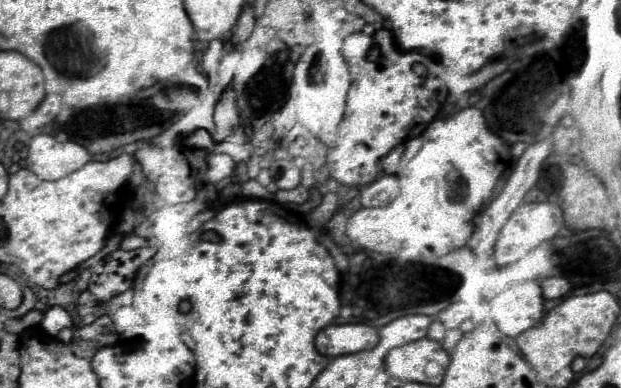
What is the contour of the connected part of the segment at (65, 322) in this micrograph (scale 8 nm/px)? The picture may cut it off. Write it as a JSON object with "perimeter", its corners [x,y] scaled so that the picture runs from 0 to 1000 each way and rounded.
{"perimeter":[[[79,794],[72,804],[72,820],[66,825],[66,845],[85,871],[95,861],[95,851],[111,840],[114,840],[114,814],[101,794]]]}

